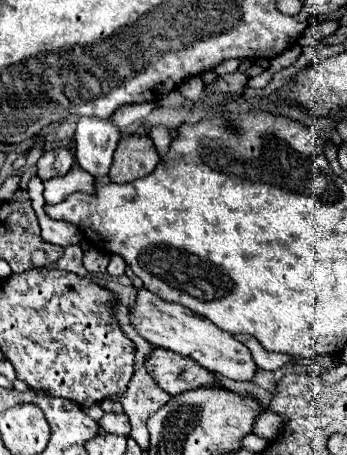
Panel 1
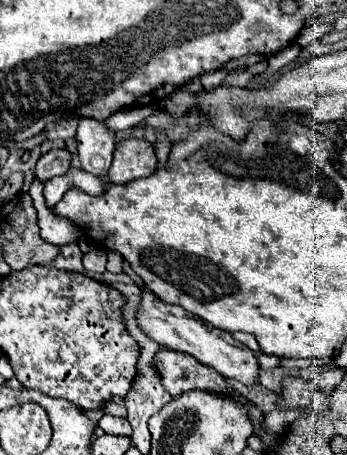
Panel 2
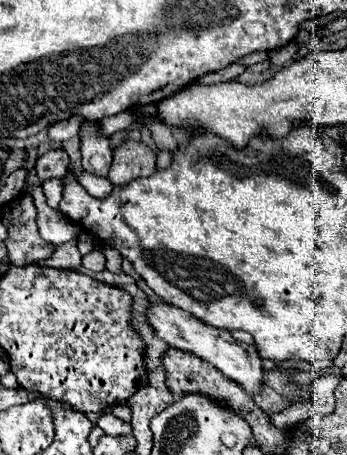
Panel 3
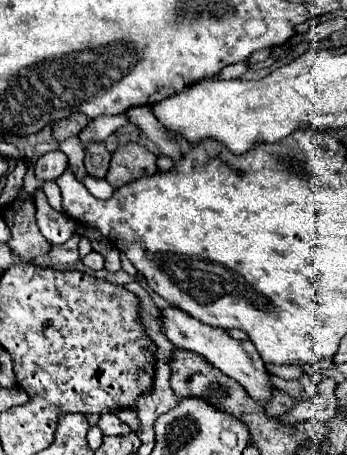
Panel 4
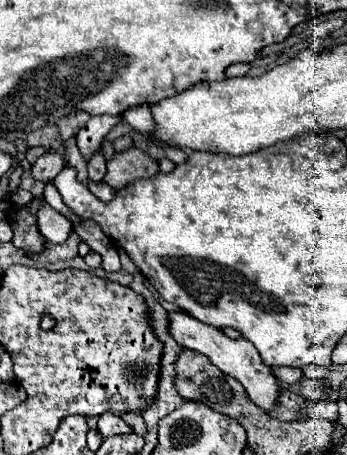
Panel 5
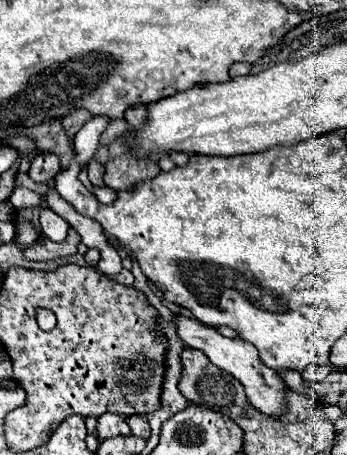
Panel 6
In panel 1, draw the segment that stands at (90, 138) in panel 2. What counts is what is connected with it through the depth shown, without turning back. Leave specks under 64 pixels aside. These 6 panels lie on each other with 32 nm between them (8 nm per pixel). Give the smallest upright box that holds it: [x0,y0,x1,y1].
[74,118,120,180]

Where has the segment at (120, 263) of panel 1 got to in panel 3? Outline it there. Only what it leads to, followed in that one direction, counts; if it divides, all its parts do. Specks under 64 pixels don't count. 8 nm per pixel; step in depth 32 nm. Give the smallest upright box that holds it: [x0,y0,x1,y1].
[102,248,122,272]

